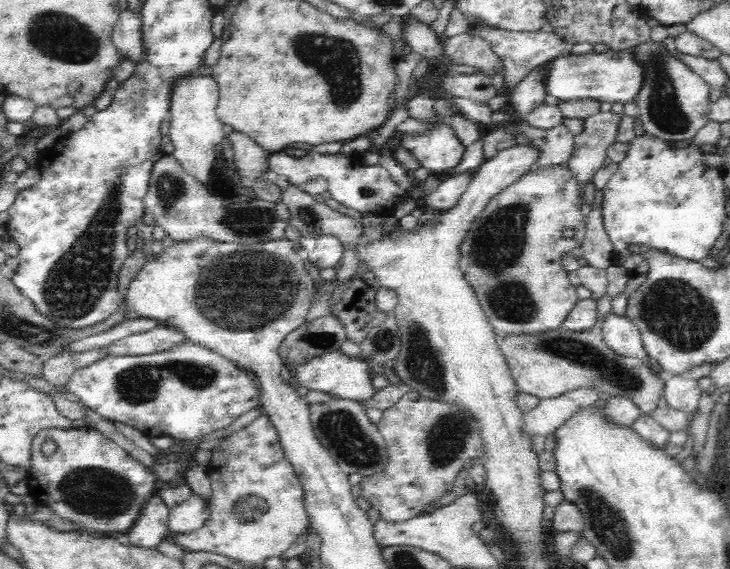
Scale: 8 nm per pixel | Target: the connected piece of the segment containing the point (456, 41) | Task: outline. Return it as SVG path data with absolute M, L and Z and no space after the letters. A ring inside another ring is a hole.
M461 33L451 37L440 37L445 55L454 64L466 64L480 68L482 74L492 77L501 70L503 64L499 56L492 50L492 47L478 35Z

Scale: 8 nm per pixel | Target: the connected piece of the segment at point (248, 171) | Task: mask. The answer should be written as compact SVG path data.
M232 131L225 135L225 141L233 146L232 158L236 163L236 170L246 180L257 179L268 170L269 154L250 136Z

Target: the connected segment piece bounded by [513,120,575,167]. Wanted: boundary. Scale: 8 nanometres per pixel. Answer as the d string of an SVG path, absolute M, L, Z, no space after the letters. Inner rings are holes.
M520 120L513 122L513 126L518 133L528 137L531 144L540 151L535 167L560 165L571 157L575 136L566 124L562 123L554 128L542 130Z

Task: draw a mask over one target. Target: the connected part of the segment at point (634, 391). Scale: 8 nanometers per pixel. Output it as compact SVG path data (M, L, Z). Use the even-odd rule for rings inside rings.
M600 320L598 324L594 324L585 332L574 333L562 327L560 330L550 330L544 334L520 334L520 336L506 336L506 338L496 335L496 343L512 373L512 379L516 381L518 392L536 396L539 400L556 398L562 393L578 390L578 388L592 388L598 392L606 392L610 396L624 395L638 405L642 415L646 415L655 410L658 401L663 397L667 376L653 370L647 364L650 360L615 354L603 342L602 334L600 334Z

